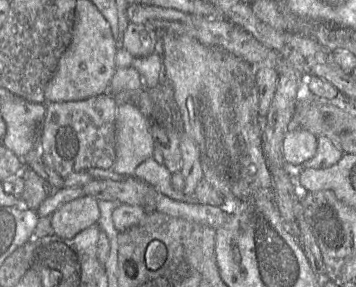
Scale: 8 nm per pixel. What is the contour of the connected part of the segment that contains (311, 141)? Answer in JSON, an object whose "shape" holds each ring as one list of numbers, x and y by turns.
{"shape":[[299,128,290,129,283,141,283,158,291,169,299,169,315,154,318,137,313,133]]}

